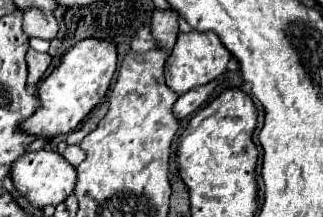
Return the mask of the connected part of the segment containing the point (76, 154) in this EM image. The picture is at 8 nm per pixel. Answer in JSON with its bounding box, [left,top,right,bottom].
[62,146,86,166]

